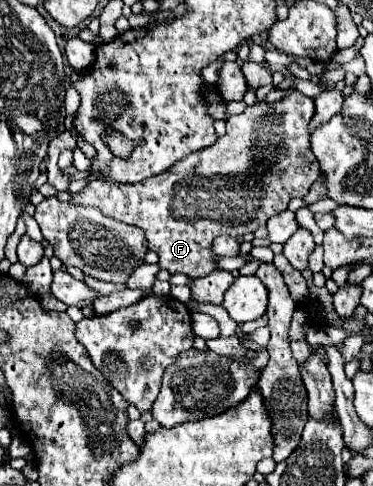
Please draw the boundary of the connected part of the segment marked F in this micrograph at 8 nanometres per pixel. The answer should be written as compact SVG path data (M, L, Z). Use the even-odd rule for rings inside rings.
M289 89L283 99L273 105L257 103L247 107L241 115L227 119L227 135L217 139L215 145L191 153L173 165L167 173L149 177L141 183L115 183L115 181L89 181L85 189L73 193L71 201L85 207L97 207L117 221L137 225L145 231L149 249L159 255L159 267L173 273L185 273L191 279L205 277L207 273L219 269L213 251L213 239L219 235L245 235L257 231L257 227L267 225L267 219L275 213L287 209L287 203L293 197L305 197L319 177L319 165L311 157L309 149L309 123L315 115L315 103L311 97L305 97L297 89ZM277 127L277 131L267 131Z

